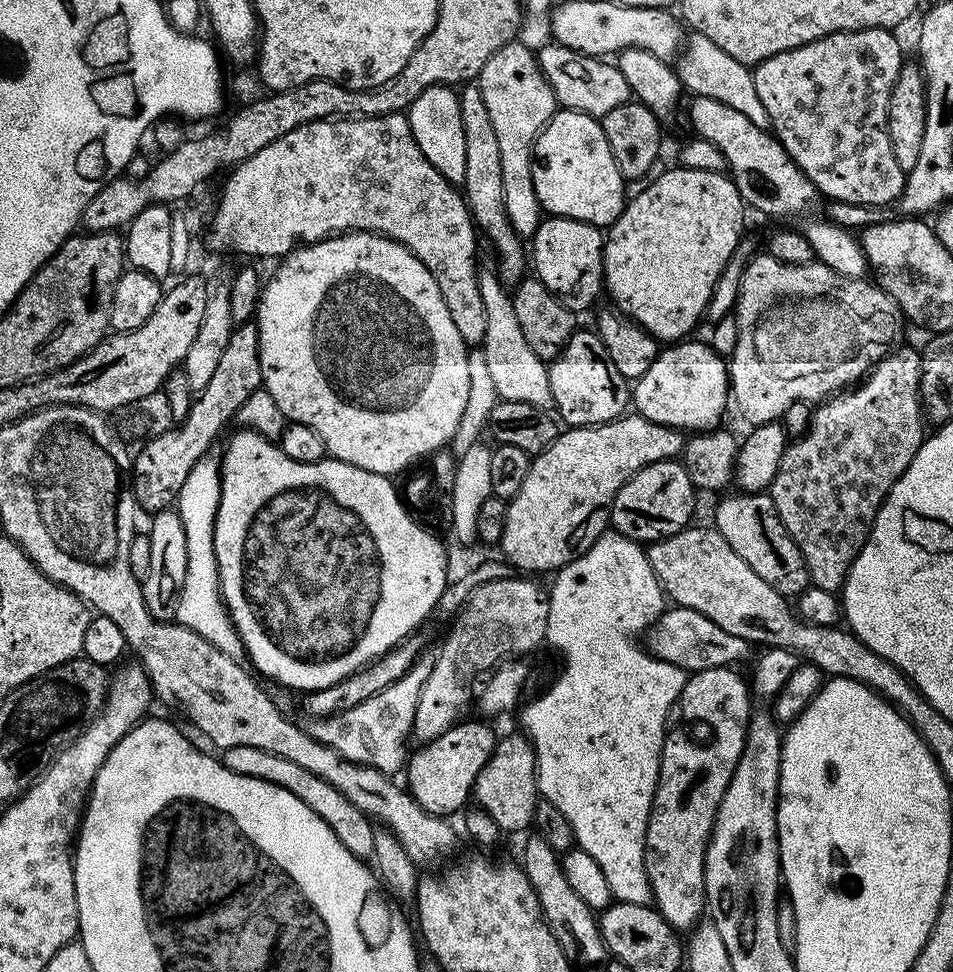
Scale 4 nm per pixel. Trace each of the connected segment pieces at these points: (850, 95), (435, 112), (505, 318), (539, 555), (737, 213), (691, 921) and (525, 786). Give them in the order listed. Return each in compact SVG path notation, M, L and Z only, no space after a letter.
M863 28L853 32L835 32L829 36L818 38L806 46L798 46L794 50L774 54L774 58L766 58L761 64L752 68L754 90L758 90L758 98L762 101L762 106L766 106L771 131L786 150L786 154L804 171L804 176L810 178L810 182L816 187L817 193L821 197L828 196L829 201L841 200L847 204L862 204L866 208L883 209L884 204L895 205L899 201L900 195L904 193L906 173L894 159L894 146L888 133L888 111L892 101L892 88L900 77L900 69L906 63L904 52L900 49L899 42L896 41L896 35L895 31L886 28Z
M432 85L414 100L406 115L411 133L427 161L452 184L463 185L466 174L466 144L457 91L449 85Z
M495 271L480 272L482 307L486 310L486 338L482 345L482 359L490 370L494 389L499 399L510 402L526 402L530 406L547 409L552 404L548 385L548 364L530 350L526 337L522 335L522 325L514 314L514 302L509 289L500 281Z
M625 414L609 424L592 424L589 428L561 431L545 452L535 456L526 474L526 482L522 482L522 490L518 490L514 499L507 501L504 525L500 528L503 559L524 574L552 574L565 568L571 560L577 560L583 552L590 550L590 546L594 546L596 539L609 527L612 503L625 482L647 464L679 457L684 451L685 439L681 429L667 428L638 414Z
M669 167L642 194L632 196L622 214L607 229L604 242L604 286L623 315L641 324L660 342L679 342L691 337L696 323L705 319L714 286L744 232L746 205L731 175L724 172Z
M711 668L693 672L685 679L684 692L678 701L681 724L676 729L673 727L665 735L664 749L660 755L660 777L656 783L656 793L652 799L652 809L646 826L644 865L648 884L652 887L652 900L656 911L677 930L695 929L705 915L706 850L712 837L712 827L716 821L718 806L722 802L722 794L726 794L726 786L730 786L730 778L734 778L734 766L738 766L738 758L742 758L748 721L751 720L754 711L751 695L736 696L734 673L732 668Z
M512 732L509 736L501 735L497 739L494 754L490 754L486 766L482 766L474 789L475 803L483 812L490 814L490 818L494 818L504 834L527 833L533 827L536 801L540 796L540 787L536 781L536 751L527 735L517 732Z

